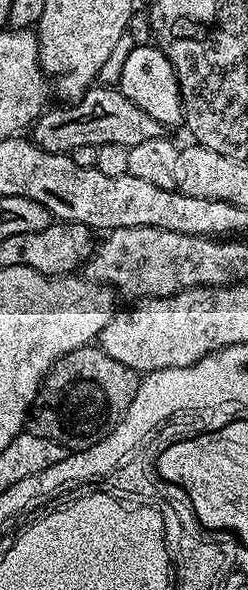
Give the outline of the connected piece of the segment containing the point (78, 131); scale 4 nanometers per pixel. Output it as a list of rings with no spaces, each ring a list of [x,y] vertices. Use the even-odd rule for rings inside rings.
[[[111,85],[92,86],[80,99],[55,106],[59,107],[44,110],[33,124],[33,142],[49,153],[69,153],[77,145],[93,145],[97,148],[101,145],[125,145],[129,148],[141,145],[141,141],[161,139],[165,135],[165,128],[153,121],[149,113],[137,109],[133,101],[126,99]]]

